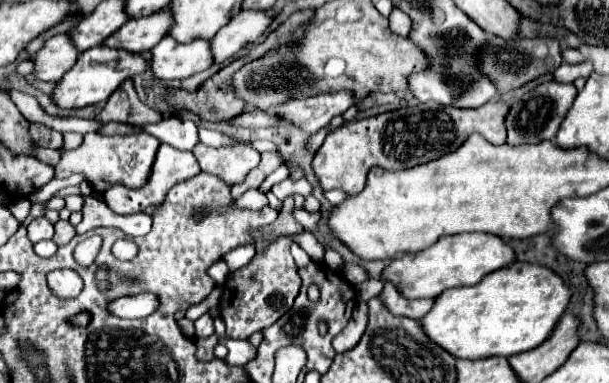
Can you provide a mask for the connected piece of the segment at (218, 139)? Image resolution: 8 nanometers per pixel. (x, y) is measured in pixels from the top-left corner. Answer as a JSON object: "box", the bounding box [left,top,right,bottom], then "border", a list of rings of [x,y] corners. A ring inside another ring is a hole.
{"box":[198,127,233,148],"border":[[[200,127],[198,131],[199,140],[207,146],[219,148],[223,146],[233,145],[233,140],[218,131],[210,130],[206,137],[206,128]]]}

